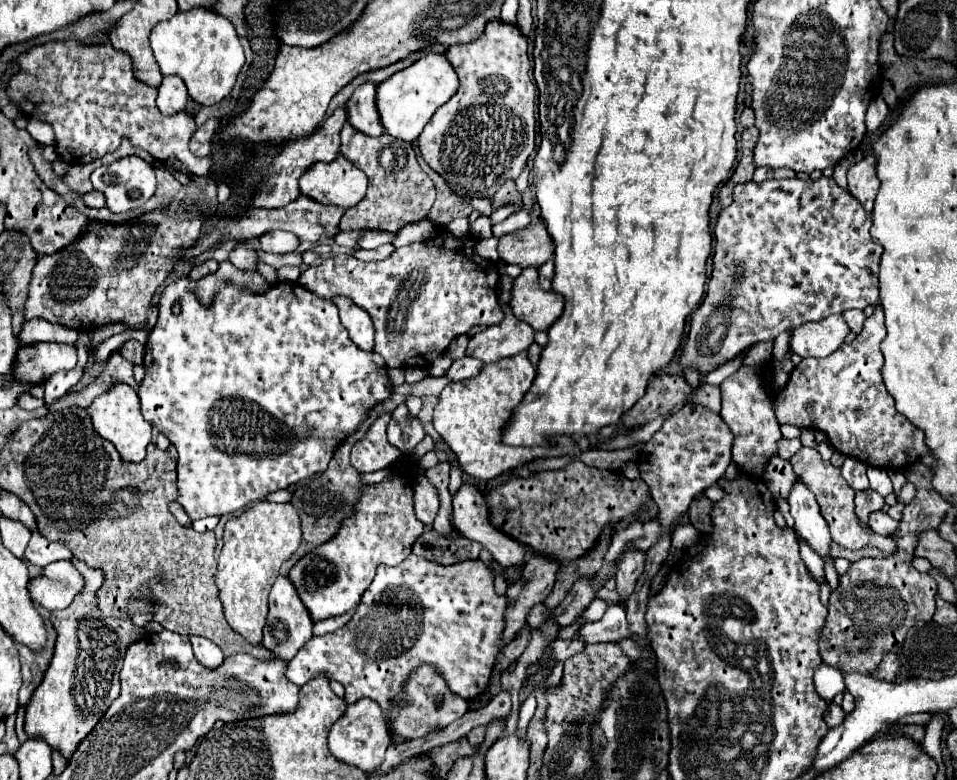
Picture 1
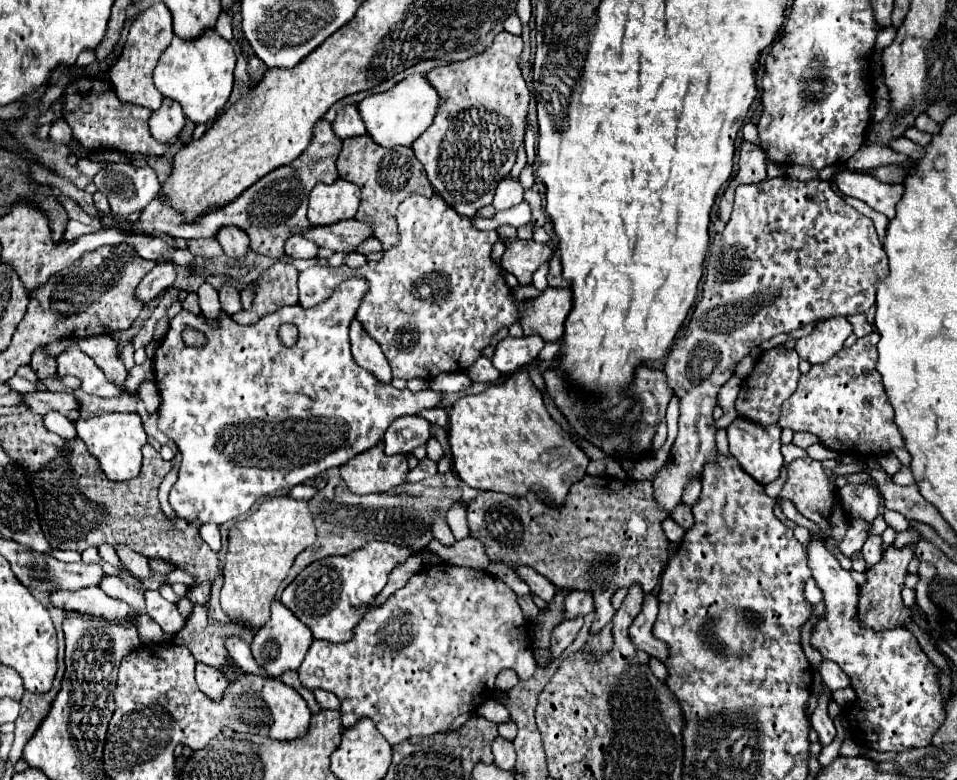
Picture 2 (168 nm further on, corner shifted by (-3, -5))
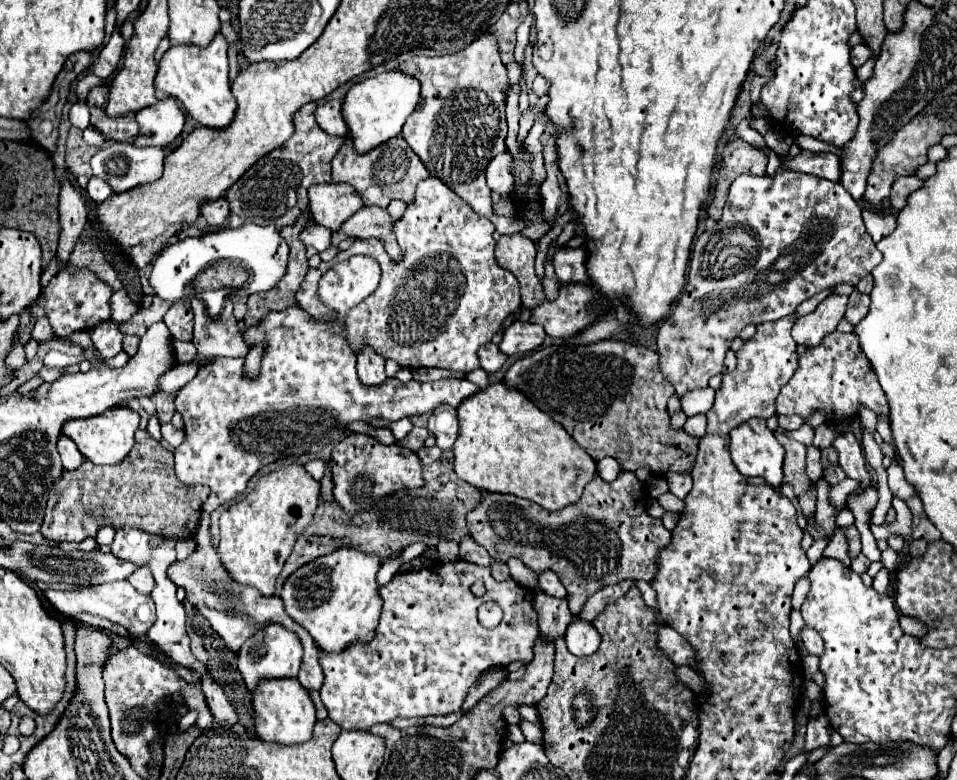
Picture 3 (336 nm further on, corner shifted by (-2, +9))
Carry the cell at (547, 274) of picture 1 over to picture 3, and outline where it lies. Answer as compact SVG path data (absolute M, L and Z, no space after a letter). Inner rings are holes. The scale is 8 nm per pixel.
M560 248L554 254L554 270L560 284L590 284L586 272L586 248Z

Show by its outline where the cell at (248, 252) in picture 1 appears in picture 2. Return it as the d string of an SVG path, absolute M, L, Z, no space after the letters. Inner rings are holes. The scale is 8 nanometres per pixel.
M223 226L215 238L231 260L243 260L249 252L249 236L237 226Z

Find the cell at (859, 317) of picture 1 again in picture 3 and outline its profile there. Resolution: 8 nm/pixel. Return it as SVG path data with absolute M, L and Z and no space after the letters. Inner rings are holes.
M854 290L854 292L850 294L850 300L848 300L848 310L846 310L844 318L846 318L850 324L854 324L858 318L866 316L866 312L868 312L868 304L870 304L868 294L862 294L862 292Z

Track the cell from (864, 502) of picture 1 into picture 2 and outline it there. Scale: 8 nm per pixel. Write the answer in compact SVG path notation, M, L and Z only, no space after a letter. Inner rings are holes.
M859 518L857 520L851 520L851 528L847 530L847 534L845 534L843 542L841 542L841 552L845 556L853 556L855 552L859 552L863 548L865 540L869 538L871 526L873 524L865 522L865 520L859 520Z

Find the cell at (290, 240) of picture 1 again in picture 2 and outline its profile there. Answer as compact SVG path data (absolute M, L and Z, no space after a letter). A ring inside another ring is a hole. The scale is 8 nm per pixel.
M291 236L287 242L285 242L285 256L289 260L295 260L295 258L315 258L317 256L317 246L303 238L303 236Z

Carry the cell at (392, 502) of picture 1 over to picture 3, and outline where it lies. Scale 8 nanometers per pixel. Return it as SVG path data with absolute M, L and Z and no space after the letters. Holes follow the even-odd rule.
M340 548L330 556L298 568L286 580L280 598L290 618L310 632L320 650L342 652L354 642L366 644L374 638L382 608L376 584L378 570L380 564L374 556L354 552L354 548Z

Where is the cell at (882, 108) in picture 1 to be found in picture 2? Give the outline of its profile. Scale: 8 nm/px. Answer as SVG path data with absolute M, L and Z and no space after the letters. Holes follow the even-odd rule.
M903 136L903 138L895 138L889 146L891 146L891 150L901 152L901 154L905 154L905 156L911 156L913 160L919 160L919 158L923 156L923 148L921 148L919 144L915 144L915 142L907 140L905 136Z

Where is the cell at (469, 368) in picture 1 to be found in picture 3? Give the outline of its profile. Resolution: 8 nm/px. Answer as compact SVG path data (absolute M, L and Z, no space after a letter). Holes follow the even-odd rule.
M492 342L484 344L484 346L478 350L478 356L480 356L482 368L484 368L486 372L498 372L498 370L504 366L506 358L508 358L508 356L502 354L502 352L498 350L498 346L492 344Z

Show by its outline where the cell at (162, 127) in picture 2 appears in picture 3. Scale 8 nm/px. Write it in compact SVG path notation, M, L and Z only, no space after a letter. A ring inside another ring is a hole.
M166 98L150 108L142 108L136 112L136 122L140 126L138 136L134 138L136 146L168 146L172 144L184 130L184 112L176 104L176 100Z

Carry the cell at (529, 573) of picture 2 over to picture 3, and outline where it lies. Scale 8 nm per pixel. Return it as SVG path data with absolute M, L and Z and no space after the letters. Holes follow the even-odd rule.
M544 572L540 574L540 588L554 598L566 598L566 588L562 586L562 582L558 580L558 576L554 576L554 572Z

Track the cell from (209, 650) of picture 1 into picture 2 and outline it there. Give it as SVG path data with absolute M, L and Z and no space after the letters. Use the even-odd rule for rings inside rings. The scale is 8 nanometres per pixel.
M197 662L195 676L197 676L199 690L203 690L209 698L219 700L223 696L223 690L227 688L227 678L223 676L223 672L219 672L217 668L207 666L203 662Z

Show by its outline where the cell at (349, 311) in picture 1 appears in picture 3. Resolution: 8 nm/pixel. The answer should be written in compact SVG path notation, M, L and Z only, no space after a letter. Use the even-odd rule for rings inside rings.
M364 348L358 354L358 378L364 386L380 386L388 378L384 372L384 358L372 348Z

